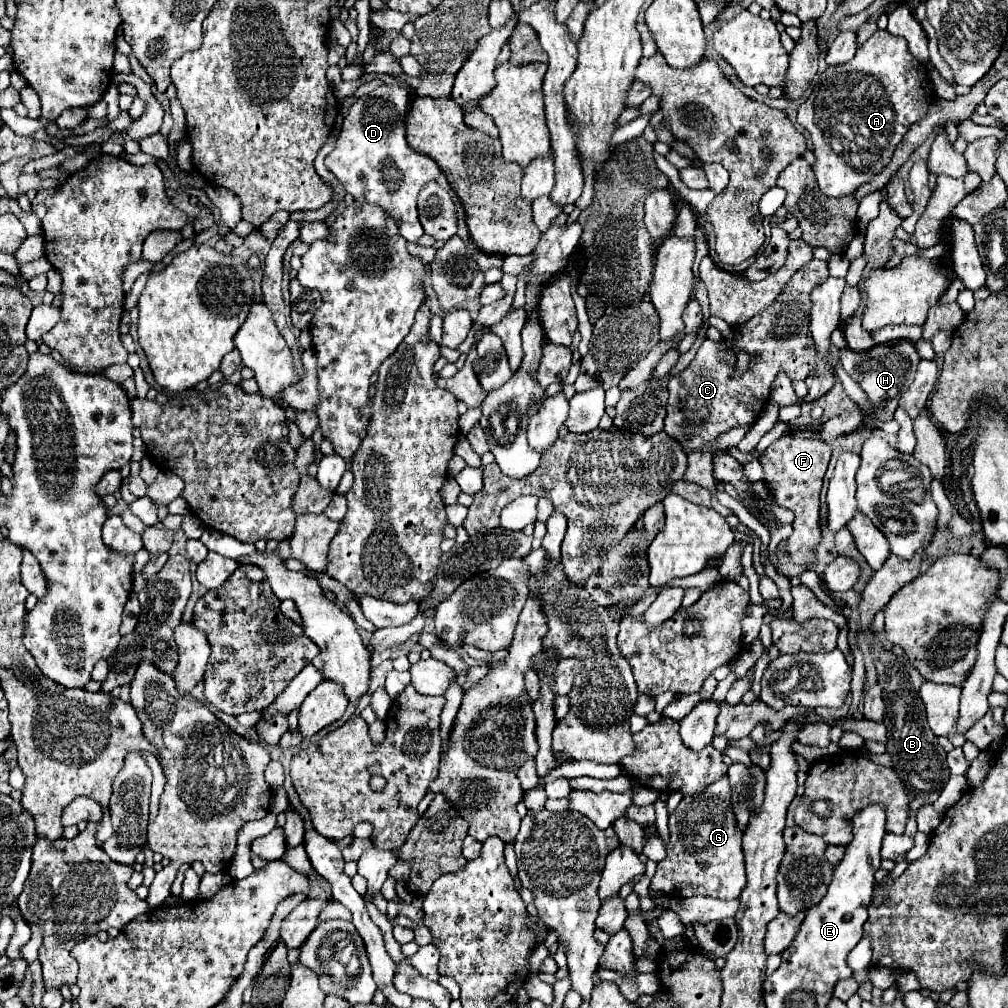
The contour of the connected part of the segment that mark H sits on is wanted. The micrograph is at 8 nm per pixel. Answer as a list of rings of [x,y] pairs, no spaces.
[[[897,341],[891,345],[875,345],[869,351],[851,351],[849,347],[841,349],[841,365],[849,373],[853,381],[861,385],[861,389],[869,395],[873,401],[873,415],[867,415],[867,425],[891,421],[893,413],[897,409],[899,397],[907,391],[907,387],[913,383],[919,355],[911,341]]]

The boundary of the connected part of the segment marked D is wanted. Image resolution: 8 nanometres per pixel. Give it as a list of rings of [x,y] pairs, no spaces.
[[[381,85],[369,95],[359,97],[345,115],[337,145],[325,157],[325,165],[343,183],[347,193],[381,205],[397,221],[399,233],[407,241],[417,243],[425,235],[417,219],[417,195],[427,181],[437,179],[441,169],[429,155],[417,153],[405,141],[409,99],[411,93],[397,85]]]

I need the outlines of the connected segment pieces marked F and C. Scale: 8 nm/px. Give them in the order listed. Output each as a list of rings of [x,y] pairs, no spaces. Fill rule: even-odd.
[[[783,433],[777,441],[773,441],[759,457],[765,473],[765,485],[773,495],[775,503],[793,511],[793,533],[785,539],[785,549],[777,549],[777,567],[775,571],[787,579],[801,577],[805,571],[813,569],[817,563],[817,545],[821,543],[821,485],[823,475],[827,471],[831,457],[831,447],[819,439],[793,437],[791,433]]]
[[[811,259],[787,281],[787,287],[783,287],[779,299],[775,299],[771,307],[765,307],[747,323],[731,327],[731,341],[725,337],[719,341],[705,339],[691,365],[669,379],[665,433],[675,437],[685,453],[711,443],[717,435],[733,427],[755,423],[769,401],[769,387],[775,375],[787,373],[791,381],[807,379],[807,375],[811,375],[815,369],[815,347],[807,315],[811,315],[811,291],[827,277],[827,263]],[[723,347],[735,355],[747,353],[751,357],[749,369],[743,375],[735,365],[729,365],[723,359]]]

